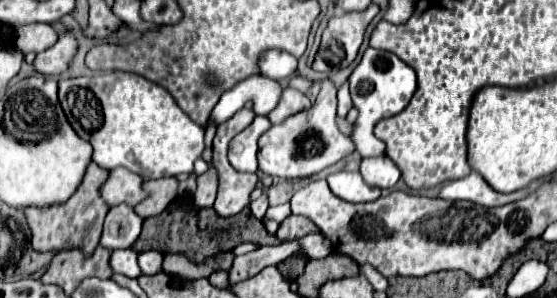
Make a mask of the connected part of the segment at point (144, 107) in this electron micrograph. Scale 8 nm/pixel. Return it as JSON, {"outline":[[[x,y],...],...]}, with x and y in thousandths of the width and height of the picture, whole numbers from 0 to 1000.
{"outline":[[[224,238],[185,245],[171,258],[106,265],[106,346],[145,466],[167,487],[167,540],[199,574],[203,560],[224,560],[250,581],[257,601],[311,594],[321,581],[346,581],[346,547],[368,500],[368,433],[354,419],[307,326],[307,312],[260,258]]]}

